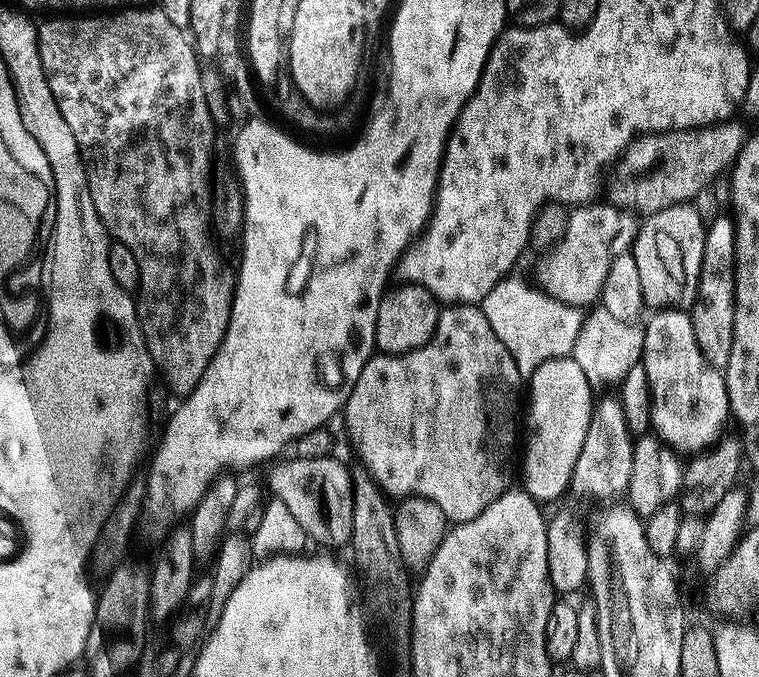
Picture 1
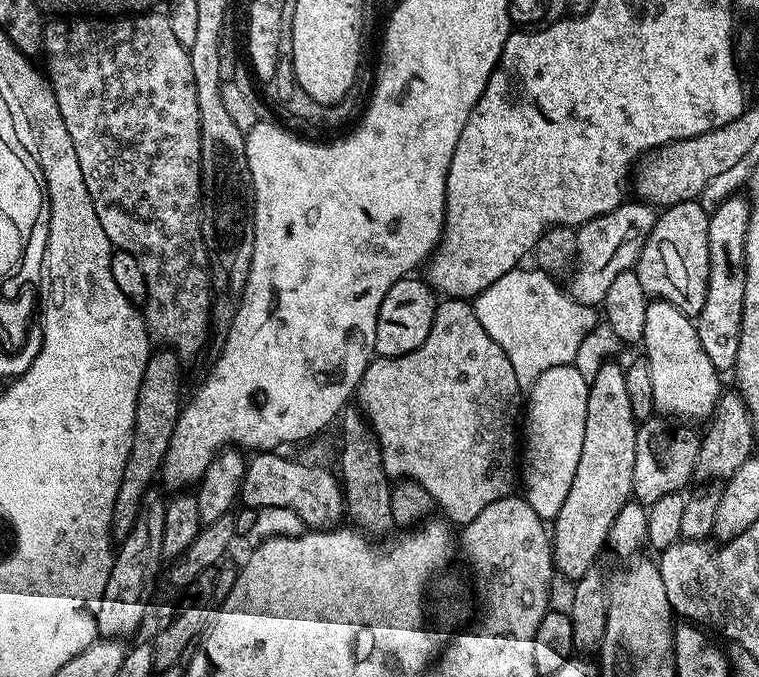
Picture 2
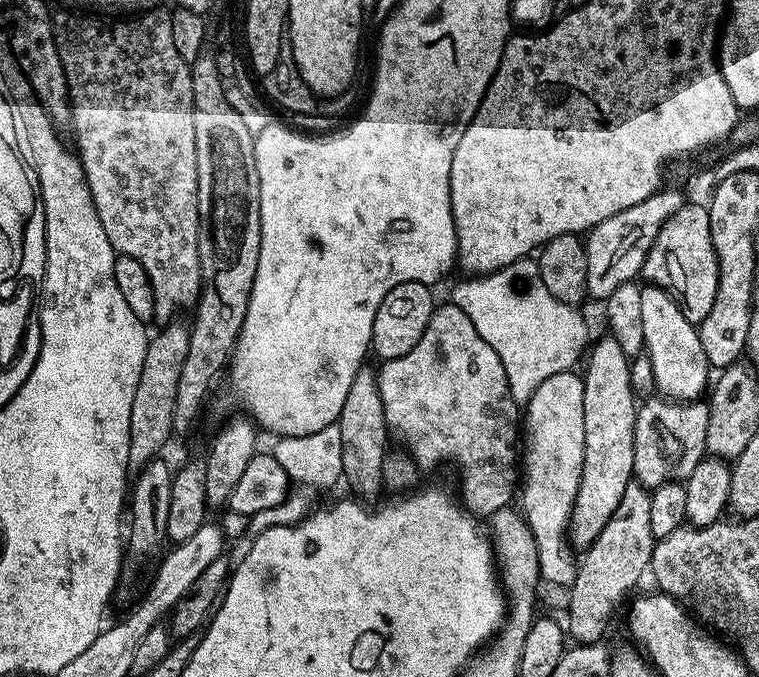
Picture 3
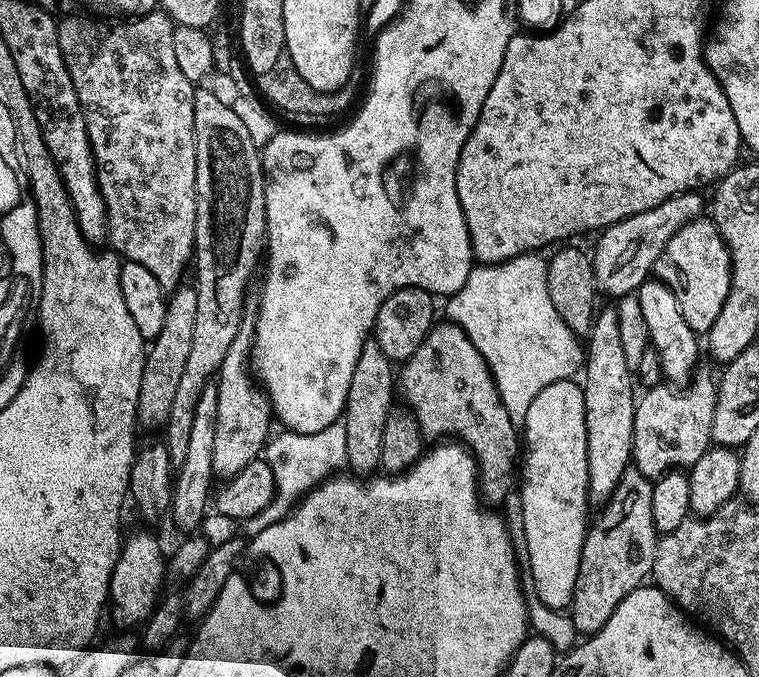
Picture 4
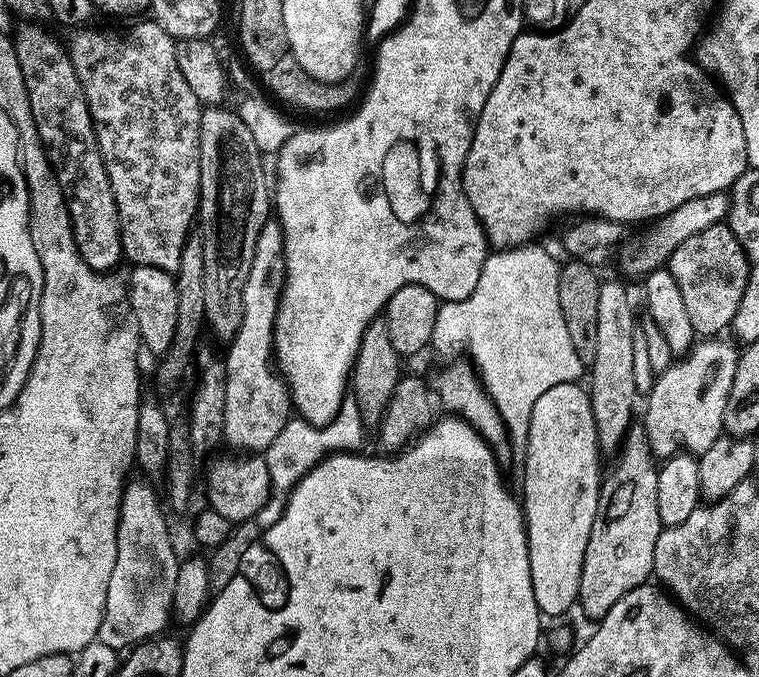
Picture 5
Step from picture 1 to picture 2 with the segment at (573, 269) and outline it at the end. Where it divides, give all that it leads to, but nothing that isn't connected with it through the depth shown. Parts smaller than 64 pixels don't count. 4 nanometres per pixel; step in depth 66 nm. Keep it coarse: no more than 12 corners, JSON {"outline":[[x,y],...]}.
{"outline":[[625,202],[576,234],[573,300],[603,305],[640,259],[657,209]]}

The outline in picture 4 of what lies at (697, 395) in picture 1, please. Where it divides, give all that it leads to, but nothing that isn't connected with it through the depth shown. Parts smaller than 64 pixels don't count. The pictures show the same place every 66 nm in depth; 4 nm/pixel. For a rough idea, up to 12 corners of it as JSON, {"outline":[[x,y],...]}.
{"outline":[[665,281],[640,285],[642,318],[665,381],[693,379],[698,334]]}

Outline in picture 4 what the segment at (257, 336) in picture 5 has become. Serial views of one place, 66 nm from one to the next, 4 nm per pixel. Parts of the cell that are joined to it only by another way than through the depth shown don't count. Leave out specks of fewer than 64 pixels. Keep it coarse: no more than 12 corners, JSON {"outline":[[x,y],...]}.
{"outline":[[240,324],[215,381],[213,477],[266,447],[274,413],[250,371],[254,324]]}

